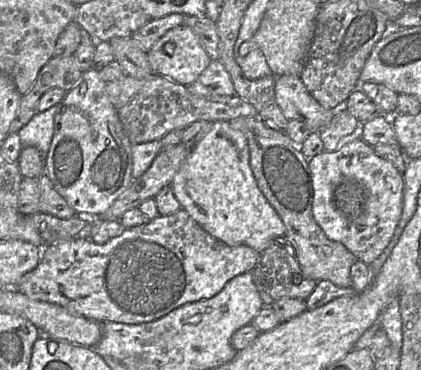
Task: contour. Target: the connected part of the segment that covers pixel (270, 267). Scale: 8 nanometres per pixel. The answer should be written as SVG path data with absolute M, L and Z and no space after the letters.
M286 237L274 239L260 254L259 260L252 270L252 275L264 306L270 306L282 298L306 300L317 284L317 281L302 272L294 248Z

